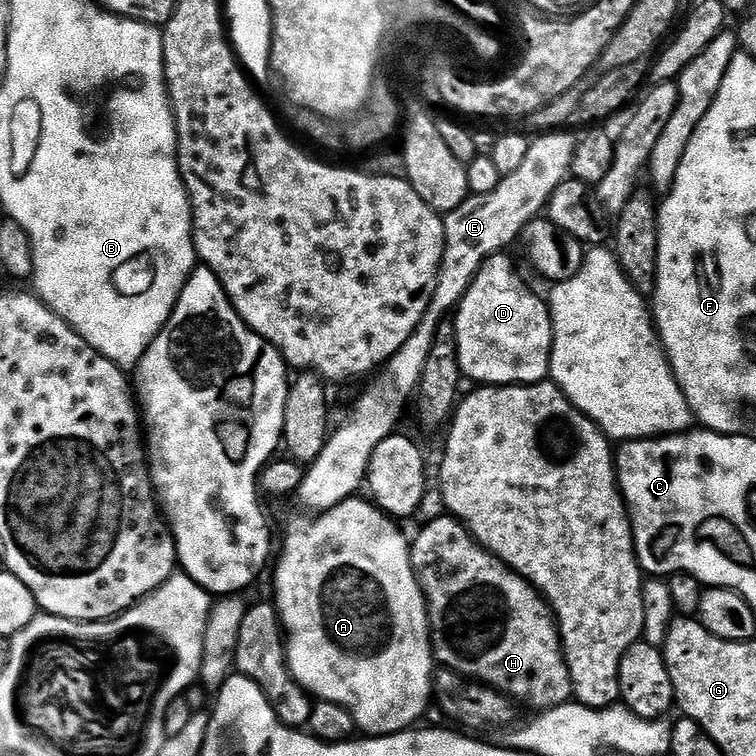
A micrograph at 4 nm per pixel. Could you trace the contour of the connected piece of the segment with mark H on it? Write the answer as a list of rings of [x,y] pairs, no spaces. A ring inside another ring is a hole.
[[[441,514],[436,516],[420,533],[410,540],[410,555],[412,565],[416,571],[416,577],[422,590],[424,598],[428,603],[428,630],[432,633],[432,655],[437,665],[445,668],[452,668],[460,672],[463,676],[470,676],[473,680],[481,680],[483,684],[489,684],[492,688],[497,688],[505,696],[511,698],[517,705],[529,704],[532,710],[547,710],[567,704],[573,699],[572,683],[570,682],[570,670],[564,661],[564,647],[560,644],[560,631],[556,628],[556,618],[548,603],[532,585],[527,584],[525,580],[510,566],[502,563],[494,553],[483,548],[471,534],[465,524],[460,523],[455,516]]]

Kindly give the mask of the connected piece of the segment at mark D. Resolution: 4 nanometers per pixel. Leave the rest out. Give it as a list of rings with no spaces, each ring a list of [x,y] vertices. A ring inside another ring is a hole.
[[[497,254],[486,258],[476,277],[470,282],[466,294],[460,299],[459,308],[454,312],[456,326],[456,349],[461,373],[480,386],[503,386],[506,384],[539,384],[549,379],[550,358],[552,357],[552,315],[547,299],[539,296],[534,289],[512,269],[508,254]]]

